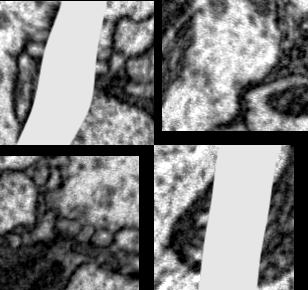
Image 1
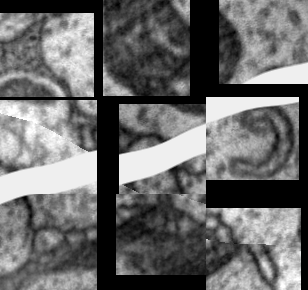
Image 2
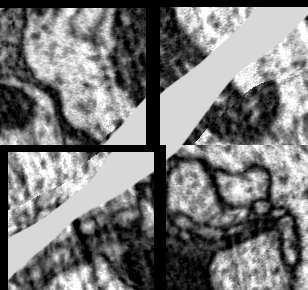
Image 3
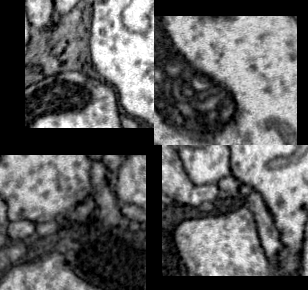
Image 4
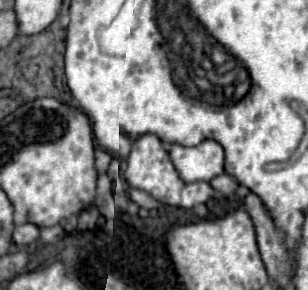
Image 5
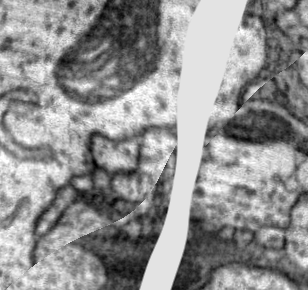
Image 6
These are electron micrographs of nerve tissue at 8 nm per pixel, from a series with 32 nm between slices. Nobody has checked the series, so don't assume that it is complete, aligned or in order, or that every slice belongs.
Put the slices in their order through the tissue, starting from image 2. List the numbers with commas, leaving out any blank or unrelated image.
2, 6, 1, 3, 4, 5

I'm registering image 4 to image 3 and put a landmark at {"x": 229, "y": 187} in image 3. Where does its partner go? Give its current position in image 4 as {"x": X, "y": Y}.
{"x": 194, "y": 162}

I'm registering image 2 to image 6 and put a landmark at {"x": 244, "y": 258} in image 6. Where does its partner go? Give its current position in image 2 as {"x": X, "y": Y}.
{"x": 71, "y": 261}

